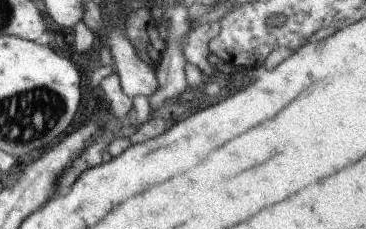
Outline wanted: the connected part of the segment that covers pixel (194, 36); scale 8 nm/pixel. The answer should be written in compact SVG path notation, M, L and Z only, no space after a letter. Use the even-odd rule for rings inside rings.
M213 21L212 23L205 23L193 29L189 33L189 39L183 50L183 56L191 63L195 70L200 69L203 79L206 80L205 74L209 74L212 70L205 62L205 58L209 54L207 51L207 42L209 39L217 35L220 30L219 21Z

